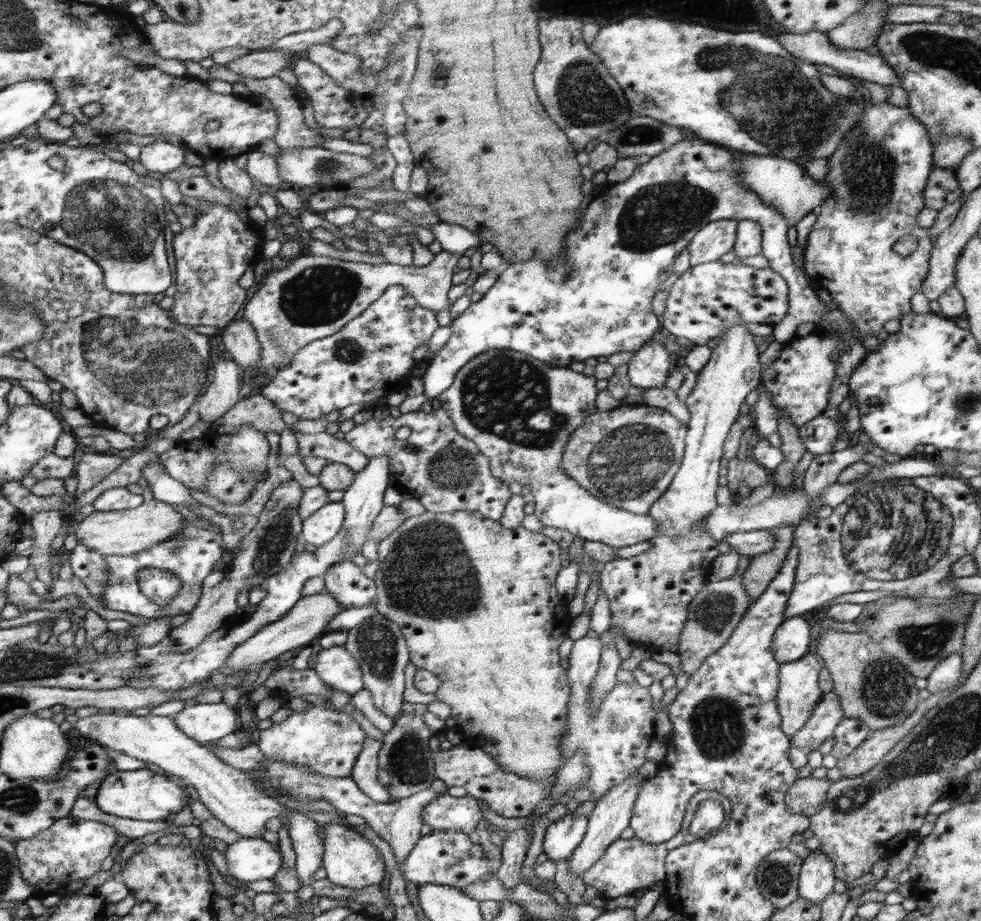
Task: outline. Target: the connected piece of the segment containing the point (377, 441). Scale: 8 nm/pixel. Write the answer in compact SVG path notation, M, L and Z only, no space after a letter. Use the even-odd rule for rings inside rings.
M442 407L428 413L420 410L402 413L398 418L390 416L380 422L372 417L345 434L345 441L368 455L369 459L387 456L389 486L398 490L404 500L416 498L428 512L469 510L497 521L504 516L512 492L508 490L508 484L500 482L494 475L490 458L482 453L472 439L458 433L450 417ZM402 426L412 429L406 440L394 437Z

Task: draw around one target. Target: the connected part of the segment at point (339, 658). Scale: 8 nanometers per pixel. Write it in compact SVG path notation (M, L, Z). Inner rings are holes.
M334 646L328 650L320 649L318 656L316 656L316 664L314 664L314 671L318 673L322 682L330 689L336 689L352 696L365 689L364 674L361 666L350 652L346 651L346 646Z

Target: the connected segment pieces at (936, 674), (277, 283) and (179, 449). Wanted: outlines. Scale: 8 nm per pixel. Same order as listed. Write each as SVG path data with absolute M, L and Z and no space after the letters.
M959 653L950 654L948 658L944 658L926 678L928 692L930 694L942 694L950 688L958 688L960 686L962 666L964 666L964 662Z
M442 249L431 263L426 266L401 266L392 263L371 265L362 262L342 261L327 256L314 256L300 254L290 258L290 262L281 270L268 270L263 280L255 286L245 305L243 319L246 319L256 330L261 344L261 358L266 368L288 367L291 358L309 345L310 342L329 337L344 328L354 318L361 316L369 305L382 297L387 289L399 285L408 290L410 294L423 306L430 310L450 310L452 302L448 300L454 268L460 260L461 254L452 254Z
M242 425L226 435L218 435L209 432L202 439L179 442L177 446L159 454L159 461L168 474L185 484L188 488L202 491L203 484L207 481L209 472L215 464L231 462L231 466L238 466L241 472L261 472L267 470L267 458L270 444L266 434L260 433L250 425Z

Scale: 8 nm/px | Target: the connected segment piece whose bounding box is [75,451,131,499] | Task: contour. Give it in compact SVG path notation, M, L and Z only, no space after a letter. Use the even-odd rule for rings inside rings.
M111 452L86 453L80 458L80 462L76 464L76 475L78 478L78 487L75 491L77 499L82 493L88 492L94 488L95 484L102 482L113 470L116 470L124 456L129 454Z

